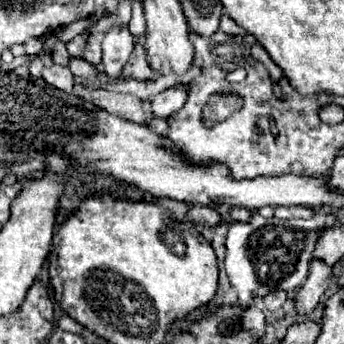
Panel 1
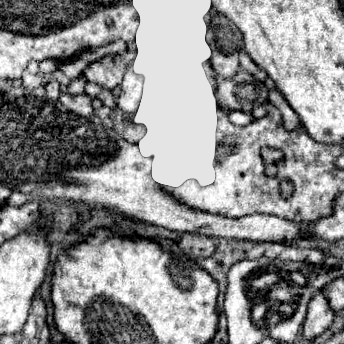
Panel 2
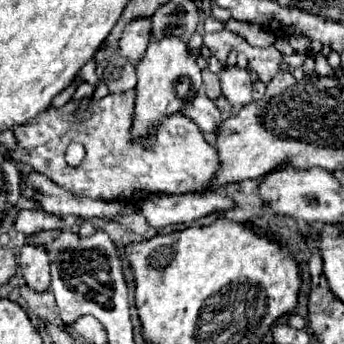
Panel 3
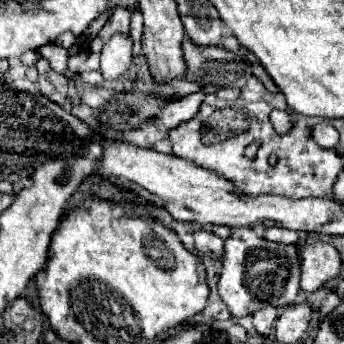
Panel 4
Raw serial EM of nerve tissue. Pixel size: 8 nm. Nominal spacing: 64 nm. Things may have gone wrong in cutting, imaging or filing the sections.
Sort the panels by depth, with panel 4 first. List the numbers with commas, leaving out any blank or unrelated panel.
4, 1, 2, 3

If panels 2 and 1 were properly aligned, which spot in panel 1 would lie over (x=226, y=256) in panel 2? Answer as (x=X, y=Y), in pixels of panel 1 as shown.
(x=224, y=220)

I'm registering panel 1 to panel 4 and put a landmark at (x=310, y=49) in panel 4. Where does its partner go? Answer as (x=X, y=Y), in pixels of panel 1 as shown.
(x=310, y=25)

